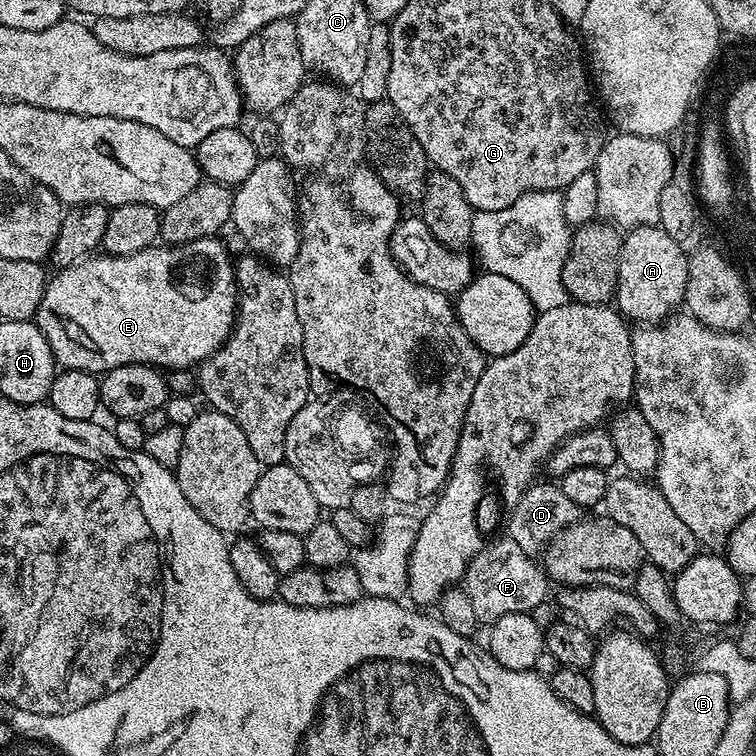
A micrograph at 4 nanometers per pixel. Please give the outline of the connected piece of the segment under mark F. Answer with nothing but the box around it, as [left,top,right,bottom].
[462,538,550,622]

